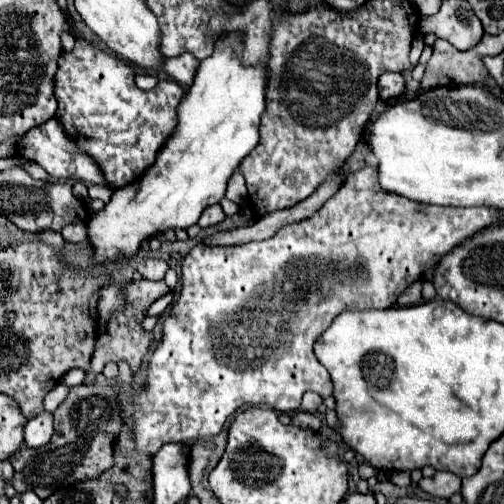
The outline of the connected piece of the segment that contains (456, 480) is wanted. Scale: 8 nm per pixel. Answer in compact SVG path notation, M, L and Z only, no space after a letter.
M440 470L436 472L432 478L422 478L418 482L418 486L428 492L430 496L438 496L438 498L450 498L452 494L460 492L462 486L462 478L454 472L448 470Z

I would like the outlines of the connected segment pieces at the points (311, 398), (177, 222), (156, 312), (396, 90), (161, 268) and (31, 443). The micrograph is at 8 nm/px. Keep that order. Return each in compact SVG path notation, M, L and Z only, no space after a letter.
M306 392L304 394L304 398L302 398L302 408L306 410L306 412L316 412L316 408L322 404L322 398L318 396L318 394L314 394L314 392Z
M234 34L214 44L214 52L200 62L194 84L178 106L178 126L158 152L158 162L142 176L138 188L114 190L104 210L88 220L98 260L132 256L144 238L160 230L194 226L202 210L224 196L228 178L260 142L260 118L266 110L266 66L242 64L242 52L244 42L234 40Z
M168 292L166 296L162 296L162 298L158 298L156 302L152 302L152 304L150 304L150 308L146 310L146 316L160 316L160 314L168 308L168 304L172 302L172 298L174 298L174 294L172 294L172 292Z
M386 72L382 74L382 78L378 80L378 90L380 90L380 98L382 100L390 100L390 98L398 98L404 92L404 78L402 74L396 72Z
M148 258L138 266L138 272L146 280L162 280L166 270L168 270L168 264L164 260L156 260L156 258Z
M42 412L38 416L34 416L32 420L28 420L26 424L26 434L24 434L24 442L28 448L40 448L46 446L52 438L52 414Z

